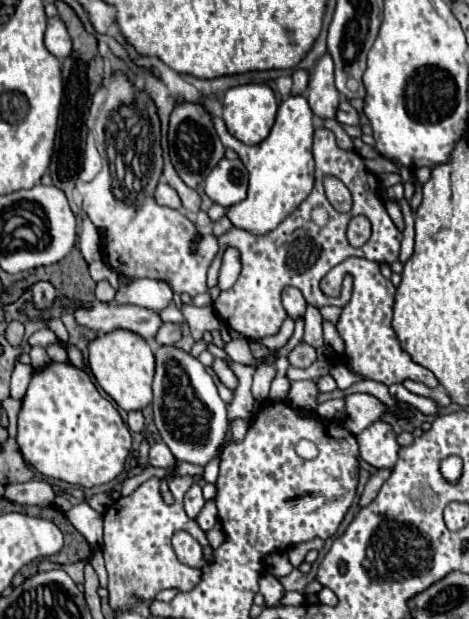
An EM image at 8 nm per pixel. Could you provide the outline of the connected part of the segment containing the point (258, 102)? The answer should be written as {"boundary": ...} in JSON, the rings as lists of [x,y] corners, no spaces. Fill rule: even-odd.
{"boundary":[[[243,84],[229,88],[223,94],[223,120],[227,124],[227,130],[239,138],[245,144],[257,144],[263,142],[275,122],[277,114],[277,100],[273,90],[267,84]]]}

